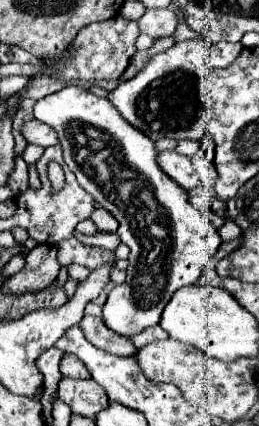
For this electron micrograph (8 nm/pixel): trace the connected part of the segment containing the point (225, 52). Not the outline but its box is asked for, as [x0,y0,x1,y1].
[210,42,242,68]

